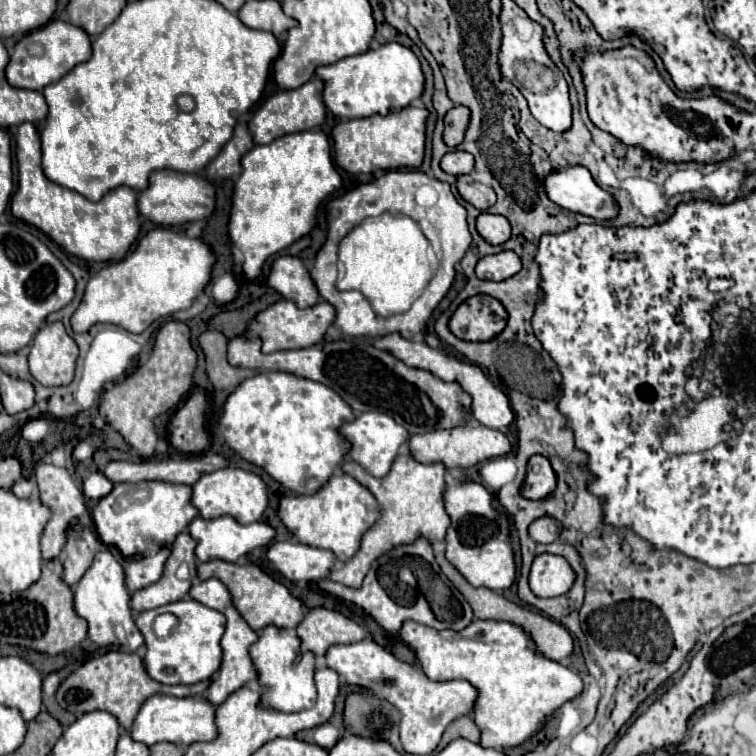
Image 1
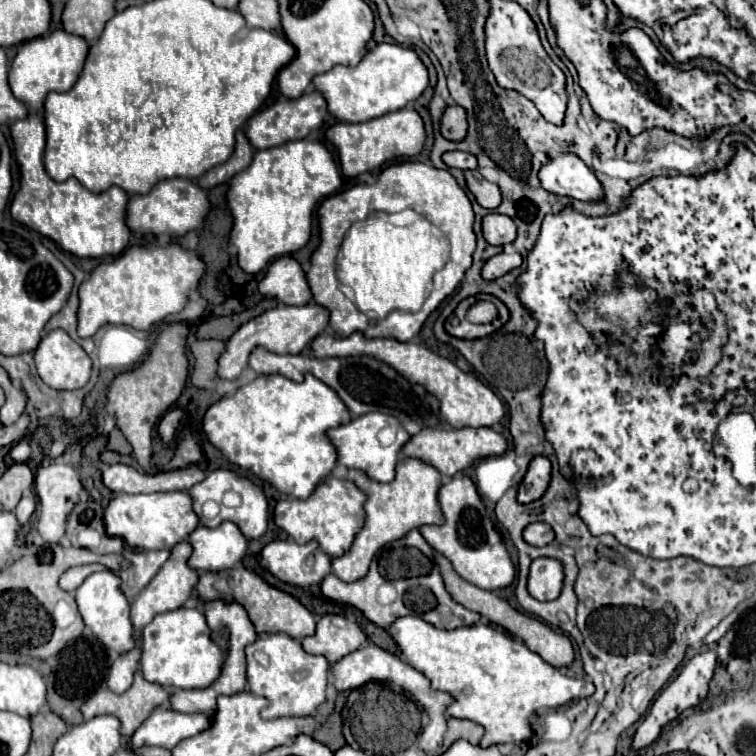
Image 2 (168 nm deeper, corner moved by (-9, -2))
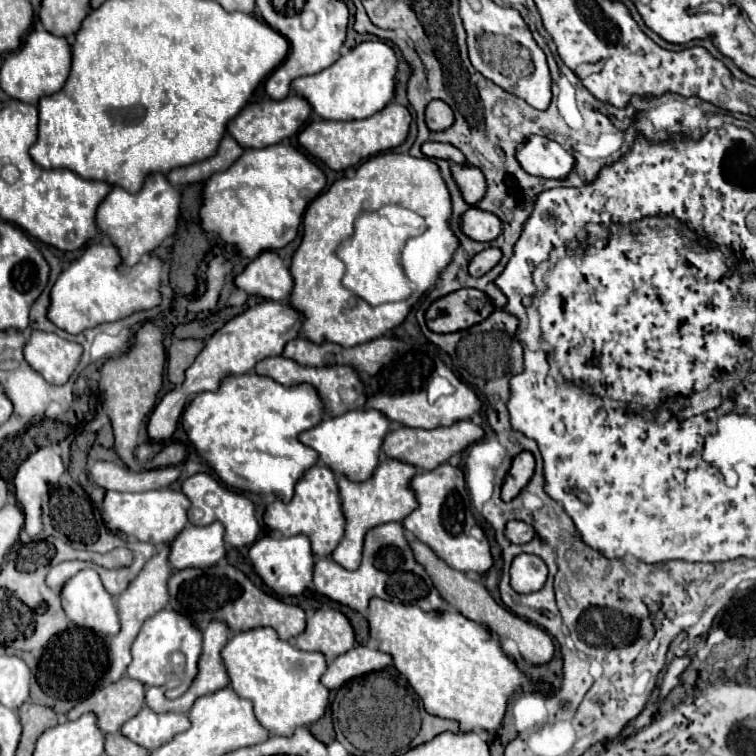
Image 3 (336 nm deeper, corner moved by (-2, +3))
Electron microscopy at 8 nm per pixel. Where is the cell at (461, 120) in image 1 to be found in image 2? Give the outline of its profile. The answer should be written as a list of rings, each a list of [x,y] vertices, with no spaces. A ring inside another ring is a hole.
[[[450,105],[444,109],[442,117],[440,117],[440,133],[444,139],[450,141],[462,141],[466,137],[466,111],[458,105]]]

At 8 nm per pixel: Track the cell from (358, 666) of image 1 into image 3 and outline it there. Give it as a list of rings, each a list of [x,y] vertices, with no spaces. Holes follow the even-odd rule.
[[[357,644],[349,652],[337,656],[329,666],[327,672],[321,676],[321,682],[329,688],[335,690],[343,682],[363,676],[367,672],[377,672],[393,664],[393,658],[381,650],[373,650],[369,646]]]

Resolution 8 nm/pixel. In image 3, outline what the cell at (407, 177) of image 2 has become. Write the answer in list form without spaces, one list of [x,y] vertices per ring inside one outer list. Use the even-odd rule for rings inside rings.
[[[379,154],[363,162],[353,178],[341,178],[333,182],[329,190],[319,194],[305,212],[303,242],[293,254],[291,262],[291,276],[295,280],[291,304],[305,314],[303,330],[307,338],[313,338],[313,342],[323,342],[329,338],[329,342],[337,342],[341,346],[357,346],[397,328],[423,292],[435,286],[441,272],[451,264],[453,254],[459,248],[459,240],[449,226],[451,212],[451,194],[439,166],[429,158],[413,158],[409,154]],[[385,204],[397,204],[417,212],[425,218],[429,228],[423,236],[411,238],[401,252],[403,270],[415,284],[411,298],[403,302],[369,306],[341,286],[345,266],[335,256],[335,248],[349,238],[349,234],[353,234],[353,220],[359,212],[377,210]]]

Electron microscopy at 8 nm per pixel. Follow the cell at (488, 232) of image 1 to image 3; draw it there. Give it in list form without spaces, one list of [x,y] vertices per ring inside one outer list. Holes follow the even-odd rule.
[[[471,206],[461,220],[463,220],[463,232],[477,242],[491,242],[503,230],[503,222],[493,212],[485,212],[475,206]]]

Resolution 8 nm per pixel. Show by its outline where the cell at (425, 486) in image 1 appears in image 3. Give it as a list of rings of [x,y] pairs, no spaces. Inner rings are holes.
[[[385,458],[377,466],[375,474],[365,482],[351,482],[343,474],[337,474],[337,482],[341,490],[341,504],[343,504],[343,514],[345,514],[345,536],[341,538],[331,558],[339,566],[343,566],[345,570],[357,570],[357,566],[361,564],[361,548],[363,548],[365,534],[371,528],[381,526],[385,522],[403,522],[419,506],[417,496],[411,488],[411,478],[415,474],[417,474],[415,466],[395,460],[395,458]]]

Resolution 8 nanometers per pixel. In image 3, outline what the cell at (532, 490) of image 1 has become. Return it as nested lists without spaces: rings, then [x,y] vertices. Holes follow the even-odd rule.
[[[521,452],[517,458],[513,458],[513,466],[511,466],[511,470],[509,470],[507,478],[505,478],[501,498],[505,502],[511,502],[529,484],[529,478],[533,476],[533,470],[535,470],[533,454]]]

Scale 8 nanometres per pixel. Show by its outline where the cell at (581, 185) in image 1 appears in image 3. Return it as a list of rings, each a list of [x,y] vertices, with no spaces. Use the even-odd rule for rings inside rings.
[[[545,136],[529,138],[529,142],[517,152],[517,160],[525,172],[553,180],[569,178],[571,170],[575,168],[571,150]]]

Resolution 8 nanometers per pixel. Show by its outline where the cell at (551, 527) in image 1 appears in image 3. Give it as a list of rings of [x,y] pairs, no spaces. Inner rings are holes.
[[[511,520],[505,528],[505,536],[513,542],[513,544],[527,544],[533,540],[535,536],[535,530],[533,526],[529,526],[527,522],[521,522],[521,520]]]

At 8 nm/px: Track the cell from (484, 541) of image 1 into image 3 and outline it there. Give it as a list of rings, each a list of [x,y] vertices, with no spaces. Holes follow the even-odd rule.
[[[445,462],[431,472],[419,472],[411,480],[411,488],[417,494],[419,508],[403,520],[403,526],[413,532],[417,540],[433,548],[433,552],[451,568],[461,572],[477,572],[481,576],[487,574],[487,570],[493,566],[493,556],[485,532],[471,514],[471,500],[465,488],[461,468]]]

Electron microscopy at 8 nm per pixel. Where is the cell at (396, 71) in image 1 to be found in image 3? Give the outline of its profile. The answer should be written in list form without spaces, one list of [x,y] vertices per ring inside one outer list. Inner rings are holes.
[[[369,40],[349,50],[329,68],[293,80],[291,86],[297,94],[309,98],[313,110],[325,120],[361,120],[373,116],[377,110],[383,110],[395,96],[397,66],[399,60],[389,44],[383,40]]]

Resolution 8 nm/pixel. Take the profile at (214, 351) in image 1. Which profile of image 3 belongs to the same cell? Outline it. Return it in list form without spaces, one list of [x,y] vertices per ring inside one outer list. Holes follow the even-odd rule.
[[[173,340],[169,348],[169,366],[167,374],[175,386],[181,386],[185,380],[185,370],[195,362],[203,350],[203,340]]]

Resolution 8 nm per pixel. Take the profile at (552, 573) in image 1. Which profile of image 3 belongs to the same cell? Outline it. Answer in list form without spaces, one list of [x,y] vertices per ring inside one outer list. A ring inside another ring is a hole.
[[[519,554],[511,564],[511,586],[521,594],[537,592],[547,580],[547,566],[535,554]]]

